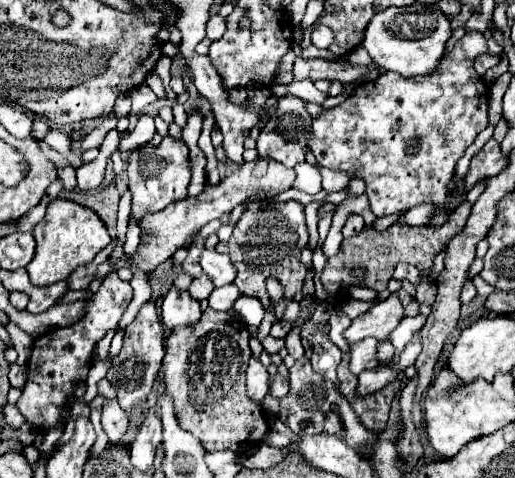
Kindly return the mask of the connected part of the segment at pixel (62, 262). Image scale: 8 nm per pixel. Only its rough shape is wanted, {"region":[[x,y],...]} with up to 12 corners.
{"region":[[56,198],[34,228],[34,286],[66,280],[112,240],[90,208]]}

